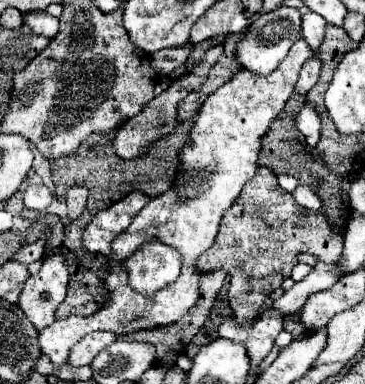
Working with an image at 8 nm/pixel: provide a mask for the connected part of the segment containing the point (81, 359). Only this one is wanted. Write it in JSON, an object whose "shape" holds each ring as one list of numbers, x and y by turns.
{"shape":[[90,333,86,335,72,351,70,351,70,363,74,367,82,367,82,365,90,365,94,361,94,357,106,349,108,345,112,345,116,341,114,333]]}

